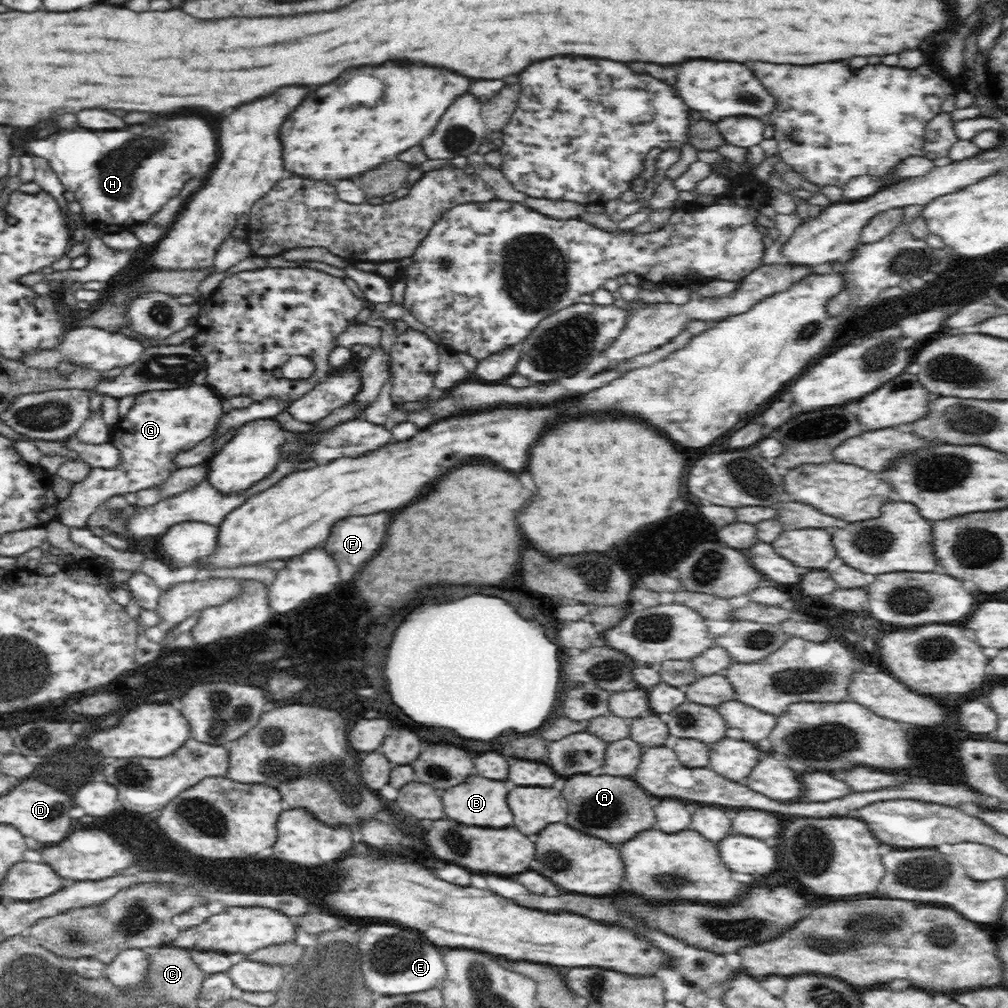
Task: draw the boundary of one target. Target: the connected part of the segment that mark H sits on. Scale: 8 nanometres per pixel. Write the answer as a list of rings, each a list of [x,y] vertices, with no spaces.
[[[184,116],[174,120],[160,120],[144,126],[130,126],[126,130],[62,130],[50,138],[26,140],[22,142],[24,150],[32,156],[42,156],[58,173],[60,181],[68,192],[74,192],[76,202],[82,206],[82,216],[88,228],[100,230],[103,234],[124,232],[130,226],[138,226],[154,216],[172,196],[176,196],[184,182],[196,174],[206,174],[216,162],[216,136],[208,124],[198,116]]]

